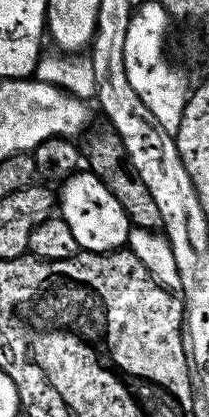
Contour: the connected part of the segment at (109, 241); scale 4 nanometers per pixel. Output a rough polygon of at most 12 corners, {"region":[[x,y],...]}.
{"region":[[94,173],[62,182],[56,205],[79,250],[127,244],[130,216]]}

